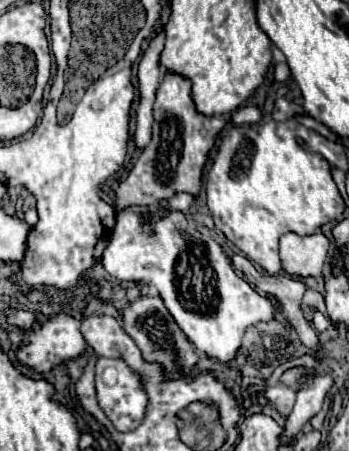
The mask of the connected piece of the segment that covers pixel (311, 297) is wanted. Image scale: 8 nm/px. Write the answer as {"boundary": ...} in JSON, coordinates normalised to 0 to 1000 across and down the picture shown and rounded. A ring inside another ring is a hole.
{"boundary":[[[883,641],[883,645],[871,650],[871,672],[883,672],[883,676],[905,681],[905,685],[911,685],[917,694],[928,694],[928,703],[934,703],[934,707],[946,707],[946,703],[940,703],[940,694],[934,694],[934,676],[928,676],[928,659],[923,659],[917,650],[905,650],[905,645]]]}

